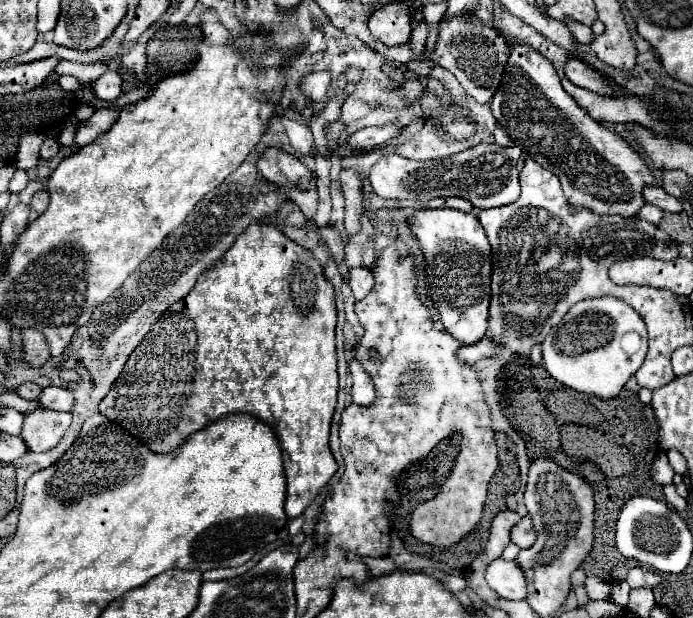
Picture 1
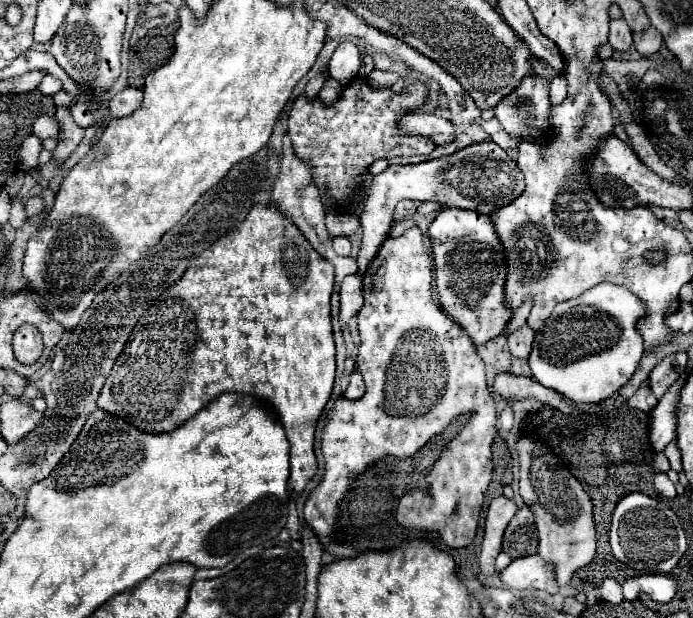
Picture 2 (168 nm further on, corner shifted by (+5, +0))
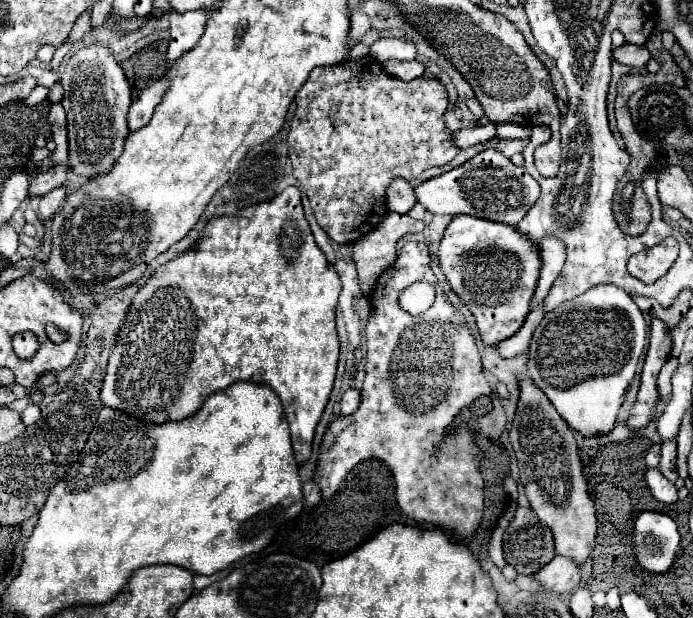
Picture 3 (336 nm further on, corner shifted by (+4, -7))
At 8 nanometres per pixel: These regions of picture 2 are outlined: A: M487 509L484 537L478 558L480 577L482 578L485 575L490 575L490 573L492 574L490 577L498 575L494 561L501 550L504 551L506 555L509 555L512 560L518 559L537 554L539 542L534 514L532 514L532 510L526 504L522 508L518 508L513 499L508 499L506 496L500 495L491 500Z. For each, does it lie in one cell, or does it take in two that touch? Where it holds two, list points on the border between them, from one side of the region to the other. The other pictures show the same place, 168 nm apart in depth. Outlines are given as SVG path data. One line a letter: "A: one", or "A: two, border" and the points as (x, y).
A: two, border (519, 508), (505, 526), (501, 542), (502, 549)

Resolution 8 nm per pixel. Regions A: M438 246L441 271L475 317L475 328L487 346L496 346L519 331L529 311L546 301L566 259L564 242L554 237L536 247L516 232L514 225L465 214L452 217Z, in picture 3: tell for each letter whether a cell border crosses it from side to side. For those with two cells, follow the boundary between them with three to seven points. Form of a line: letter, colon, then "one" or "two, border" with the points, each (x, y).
A: two, border (540, 247), (541, 265), (529, 302), (530, 309)

